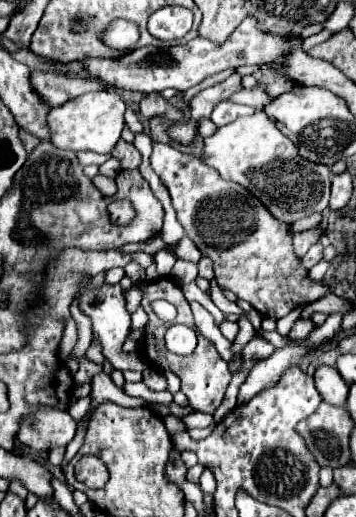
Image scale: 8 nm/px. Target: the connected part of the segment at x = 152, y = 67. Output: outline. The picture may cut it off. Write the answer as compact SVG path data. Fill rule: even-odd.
M248 16L228 38L224 44L214 44L212 40L206 40L202 36L190 40L184 46L172 46L172 44L148 44L134 48L132 52L126 52L118 58L84 58L80 60L84 72L90 78L98 78L108 86L114 86L118 90L130 90L140 94L160 92L166 88L178 88L180 92L200 84L206 76L218 74L226 68L238 68L246 64L264 64L266 60L272 62L278 56L286 56L292 48L286 42L286 36L278 32L266 32L256 26L256 20Z

